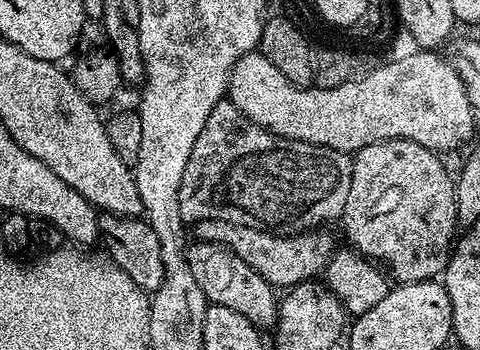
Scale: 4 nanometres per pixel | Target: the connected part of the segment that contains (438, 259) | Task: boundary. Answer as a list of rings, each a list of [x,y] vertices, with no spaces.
[[[404,139],[376,141],[356,150],[352,158],[351,191],[347,191],[347,203],[345,212],[339,218],[340,224],[345,224],[348,244],[362,257],[384,266],[394,282],[410,285],[416,281],[440,278],[449,263],[459,229],[457,191],[454,178],[451,173],[449,177],[440,160],[444,161],[434,150]]]

